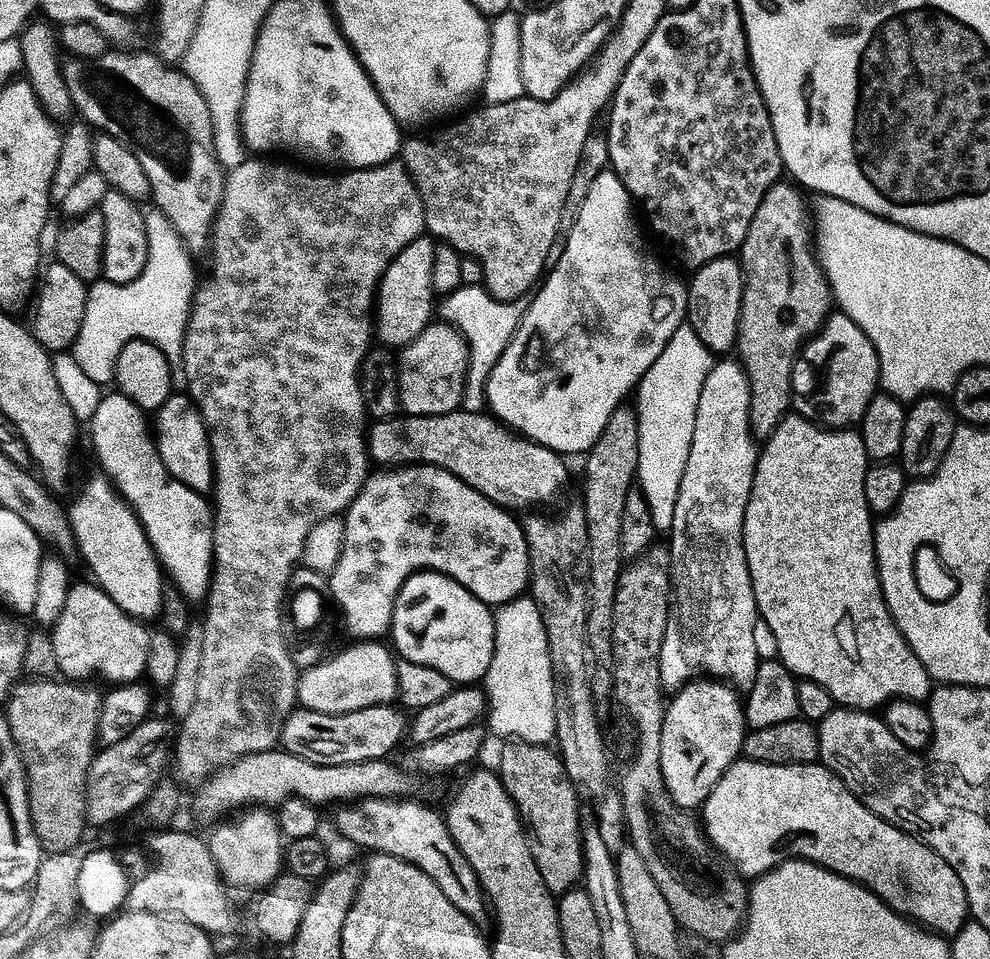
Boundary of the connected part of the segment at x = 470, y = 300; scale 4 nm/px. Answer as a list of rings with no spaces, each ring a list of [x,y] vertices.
[[[462,286],[443,299],[441,319],[457,328],[468,343],[468,385],[465,388],[463,409],[470,413],[483,413],[487,405],[487,384],[494,366],[501,360],[524,317],[523,305],[518,302],[502,303],[480,286]]]

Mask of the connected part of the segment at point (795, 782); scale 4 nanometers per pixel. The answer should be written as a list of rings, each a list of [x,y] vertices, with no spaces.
[[[741,758],[730,766],[730,770],[726,770],[722,782],[718,782],[718,786],[714,786],[710,798],[704,803],[702,815],[704,815],[704,820],[702,816],[702,828],[710,841],[711,847],[716,850],[732,848],[733,854],[740,856],[741,869],[739,868],[739,871],[745,877],[759,878],[764,873],[771,872],[777,864],[784,863],[789,857],[797,860],[809,860],[812,864],[820,864],[824,868],[829,868],[832,872],[837,872],[839,876],[845,876],[846,879],[853,880],[854,883],[862,885],[863,888],[869,888],[879,900],[886,902],[886,906],[893,908],[899,916],[905,916],[906,919],[919,924],[921,928],[929,932],[935,932],[938,936],[954,938],[961,932],[964,925],[969,923],[970,913],[968,911],[968,899],[966,898],[966,886],[962,886],[962,878],[958,878],[958,874],[954,874],[950,862],[946,862],[933,848],[923,844],[916,836],[911,836],[910,833],[902,831],[901,828],[896,828],[894,825],[886,823],[882,818],[878,818],[878,814],[871,812],[832,771],[819,762],[770,766],[762,762]]]

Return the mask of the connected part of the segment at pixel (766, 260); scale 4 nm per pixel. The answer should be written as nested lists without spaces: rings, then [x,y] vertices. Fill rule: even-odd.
[[[781,182],[762,198],[762,206],[758,206],[758,214],[754,214],[754,222],[750,222],[750,230],[746,234],[746,242],[738,253],[740,265],[744,267],[744,297],[742,298],[742,314],[740,315],[740,339],[738,341],[739,363],[744,366],[748,376],[752,398],[750,402],[750,418],[752,431],[757,437],[767,438],[789,415],[792,404],[792,375],[796,372],[796,360],[801,359],[802,349],[834,312],[834,297],[828,279],[820,268],[817,249],[814,244],[814,220],[810,215],[810,204],[804,201],[805,193],[795,183]],[[795,240],[800,243],[804,253],[796,260]]]

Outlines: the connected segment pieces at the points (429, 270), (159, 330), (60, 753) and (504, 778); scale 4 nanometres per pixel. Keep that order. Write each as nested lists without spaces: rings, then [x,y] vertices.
[[[427,235],[419,236],[386,270],[376,293],[374,309],[374,336],[385,349],[403,350],[413,344],[428,326],[433,323],[432,300],[434,301],[434,254],[438,244]]]
[[[159,210],[149,211],[146,216],[145,232],[149,238],[149,260],[145,269],[137,280],[126,285],[116,285],[107,282],[96,282],[91,285],[88,293],[85,320],[81,324],[81,332],[74,345],[74,355],[78,366],[86,370],[89,378],[101,386],[107,385],[110,380],[110,366],[115,365],[116,357],[120,351],[132,340],[145,340],[162,350],[170,362],[170,370],[176,374],[184,366],[184,335],[188,329],[188,318],[192,314],[192,302],[196,298],[198,279],[194,257],[184,245],[184,240],[174,230],[166,214]]]
[[[31,679],[17,683],[4,710],[28,785],[32,829],[41,851],[49,856],[71,851],[85,837],[84,828],[88,826],[86,771],[91,771],[96,756],[97,718],[104,697],[92,686],[58,681]]]
[[[508,742],[503,747],[498,775],[512,799],[512,805],[520,814],[542,882],[546,882],[548,891],[553,894],[573,891],[584,874],[582,806],[576,798],[578,789],[567,776],[564,761],[551,747],[519,742]]]

